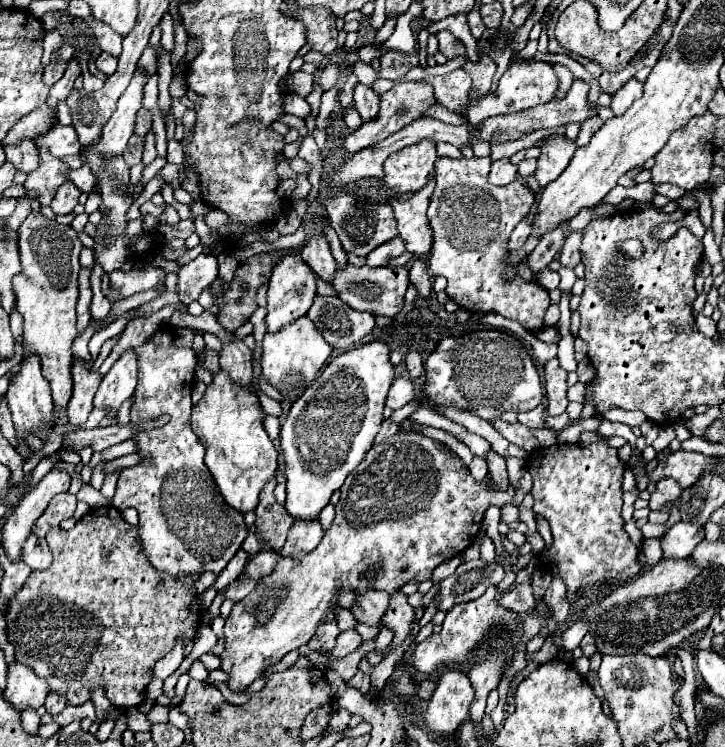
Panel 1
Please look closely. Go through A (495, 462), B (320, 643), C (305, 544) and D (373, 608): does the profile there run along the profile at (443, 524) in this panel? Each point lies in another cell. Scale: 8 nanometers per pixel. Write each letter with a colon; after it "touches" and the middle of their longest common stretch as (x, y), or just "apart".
A: touches (498, 486)
B: touches (317, 628)
C: touches (305, 551)
D: touches (373, 589)

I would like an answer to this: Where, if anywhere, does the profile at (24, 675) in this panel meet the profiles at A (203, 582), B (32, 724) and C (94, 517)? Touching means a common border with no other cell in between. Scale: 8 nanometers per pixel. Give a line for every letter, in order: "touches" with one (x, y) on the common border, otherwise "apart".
A: apart
B: touches (28, 708)
C: touches (35, 674)

